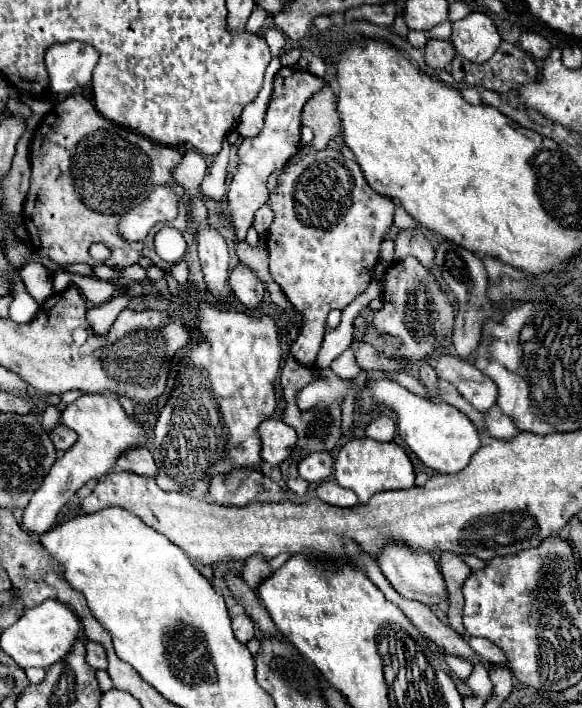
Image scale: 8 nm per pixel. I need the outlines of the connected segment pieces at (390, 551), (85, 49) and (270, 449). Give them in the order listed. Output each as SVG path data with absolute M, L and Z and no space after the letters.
M388 544L388 548L384 548L384 552L378 556L378 566L380 566L382 574L388 578L388 582L392 584L392 588L408 600L418 600L418 602L434 608L448 598L444 578L436 566L434 558L428 552L426 554L408 552L408 548L400 548L398 544Z
M64 42L50 46L46 50L50 90L72 92L76 88L88 86L96 62L98 62L96 48L84 42Z
M268 418L258 428L262 438L262 460L278 466L290 458L296 446L296 432L292 426L284 424L282 420Z

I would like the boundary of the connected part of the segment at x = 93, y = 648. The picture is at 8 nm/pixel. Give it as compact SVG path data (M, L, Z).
M86 642L86 662L94 668L94 670L106 670L108 668L108 660L106 660L106 650L102 644L98 642Z

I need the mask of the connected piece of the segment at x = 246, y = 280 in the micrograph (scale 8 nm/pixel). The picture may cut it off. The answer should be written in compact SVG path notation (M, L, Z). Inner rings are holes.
M238 264L232 272L230 272L230 286L238 298L238 302L242 302L248 310L256 310L262 304L264 298L264 284L260 284L260 280L256 280L254 272L248 272L248 268L244 268L244 264Z

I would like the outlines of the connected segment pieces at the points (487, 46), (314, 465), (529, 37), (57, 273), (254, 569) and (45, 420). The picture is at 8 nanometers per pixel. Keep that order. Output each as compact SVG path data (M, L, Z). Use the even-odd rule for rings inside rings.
M474 12L452 22L450 42L458 56L466 58L468 62L482 64L494 56L502 38L488 14Z
M314 452L310 456L306 456L302 462L300 462L300 476L306 480L306 482L312 482L312 484L320 484L324 482L330 474L332 474L332 456L328 452Z
M522 32L522 36L520 36L520 46L522 46L528 54L532 54L534 58L540 58L540 60L548 58L548 52L550 52L548 40L546 40L544 36L536 34L536 32Z
M54 270L52 272L52 284L54 284L54 290L56 292L64 292L64 288L70 286L70 272L66 270Z
M252 556L252 558L248 558L244 562L240 574L244 576L244 582L256 592L258 586L260 586L260 582L266 580L272 574L272 566L270 566L268 560L264 560L260 556Z
M48 406L42 414L42 426L46 432L52 432L52 428L58 424L58 418L60 418L60 412L56 406Z

